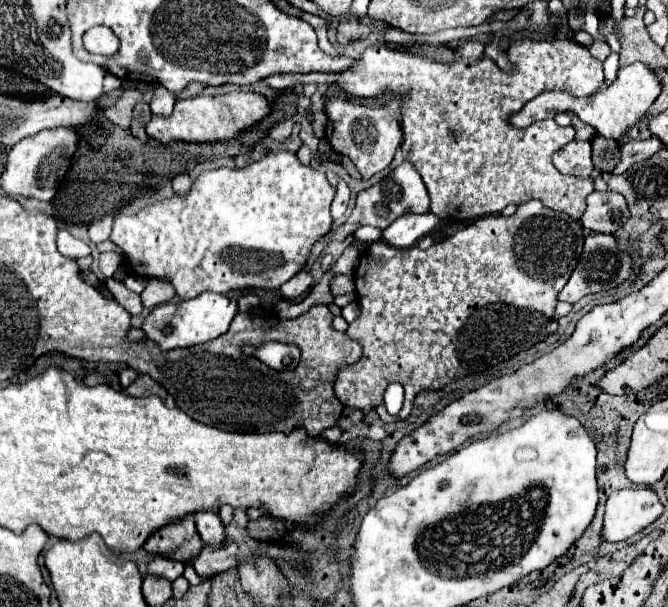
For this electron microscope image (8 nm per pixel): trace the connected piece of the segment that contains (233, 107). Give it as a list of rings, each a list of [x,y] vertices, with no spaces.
[[[235,91],[217,97],[195,97],[181,99],[175,103],[175,111],[171,117],[153,117],[147,123],[147,135],[161,141],[163,145],[173,141],[185,143],[213,143],[213,141],[229,141],[235,139],[241,131],[249,129],[253,123],[261,121],[271,113],[269,101],[253,91]]]

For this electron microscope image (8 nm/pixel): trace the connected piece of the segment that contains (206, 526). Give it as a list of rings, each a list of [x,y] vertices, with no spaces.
[[[201,511],[195,515],[195,523],[197,523],[197,531],[199,531],[203,543],[211,543],[213,547],[223,547],[225,527],[223,527],[219,515]]]

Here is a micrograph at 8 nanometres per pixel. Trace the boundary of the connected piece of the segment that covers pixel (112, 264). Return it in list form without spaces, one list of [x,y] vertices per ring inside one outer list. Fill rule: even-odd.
[[[107,251],[107,253],[101,253],[99,255],[99,261],[97,261],[97,269],[105,275],[105,277],[113,277],[113,273],[117,271],[121,263],[121,255],[113,253],[113,251]]]

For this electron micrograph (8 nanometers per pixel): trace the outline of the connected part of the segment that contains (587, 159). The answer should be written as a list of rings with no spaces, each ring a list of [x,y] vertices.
[[[571,141],[563,149],[555,151],[553,165],[563,175],[573,177],[591,177],[593,163],[591,163],[591,143],[589,141]]]

